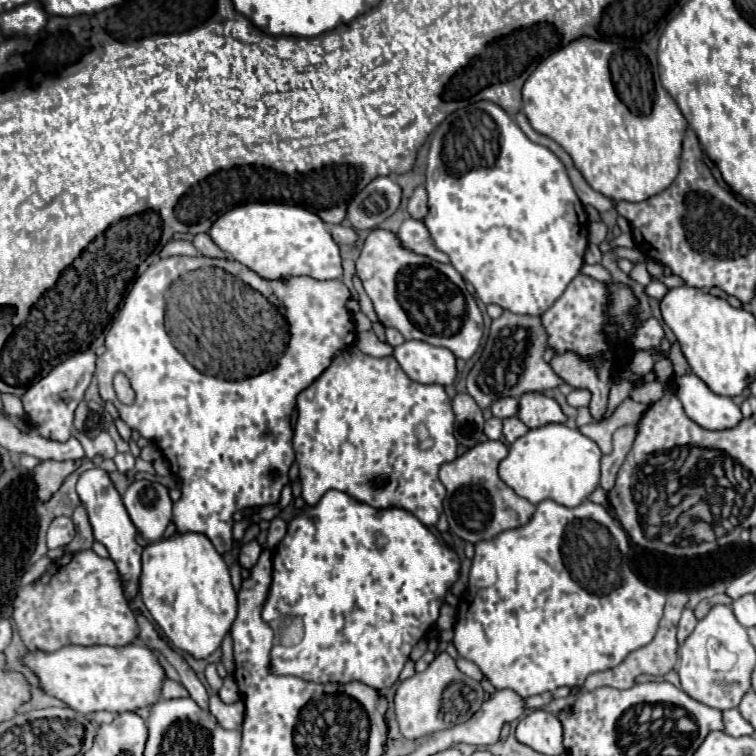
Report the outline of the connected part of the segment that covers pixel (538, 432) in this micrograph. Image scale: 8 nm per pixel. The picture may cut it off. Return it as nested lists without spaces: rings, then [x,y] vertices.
[[[551,423],[531,429],[509,445],[509,455],[499,463],[499,477],[521,497],[531,503],[553,499],[565,507],[581,505],[599,487],[599,447],[579,429]]]

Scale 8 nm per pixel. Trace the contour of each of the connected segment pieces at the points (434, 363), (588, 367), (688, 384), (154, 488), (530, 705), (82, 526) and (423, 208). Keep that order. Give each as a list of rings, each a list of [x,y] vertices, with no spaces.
[[[405,341],[393,349],[393,357],[403,371],[423,385],[453,385],[457,377],[455,355],[443,347],[433,347],[423,341]]]
[[[613,351],[605,355],[605,365],[593,365],[589,361],[579,359],[575,353],[557,355],[551,359],[551,369],[571,387],[589,389],[591,391],[591,403],[589,411],[595,421],[601,421],[607,411],[607,397],[611,387],[611,369],[613,366]]]
[[[697,375],[677,377],[673,383],[675,395],[681,399],[689,419],[709,431],[725,431],[737,427],[743,419],[741,409],[729,397],[715,395]]]
[[[135,481],[123,495],[123,505],[147,541],[159,541],[171,523],[171,499],[167,487],[157,481]]]
[[[543,693],[543,695],[535,695],[535,697],[527,697],[527,699],[523,699],[525,709],[541,709],[555,697],[557,697],[557,693]]]
[[[77,507],[71,519],[73,519],[73,523],[75,523],[77,535],[75,535],[75,539],[65,547],[65,551],[77,553],[77,551],[91,549],[91,545],[93,545],[95,539],[93,539],[93,531],[91,531],[91,523],[89,523],[89,519],[87,519],[85,507]]]
[[[423,185],[415,187],[411,199],[409,199],[409,213],[413,219],[423,219],[425,213],[427,213],[427,191]]]

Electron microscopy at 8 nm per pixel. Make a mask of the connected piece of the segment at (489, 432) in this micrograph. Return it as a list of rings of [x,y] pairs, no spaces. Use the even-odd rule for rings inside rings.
[[[491,417],[489,421],[485,421],[485,435],[489,439],[501,439],[503,437],[503,421],[497,417]]]

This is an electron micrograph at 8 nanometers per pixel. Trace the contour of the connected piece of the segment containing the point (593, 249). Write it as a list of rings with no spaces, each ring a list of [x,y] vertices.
[[[588,244],[584,253],[584,262],[587,264],[600,264],[602,260],[602,252],[598,245]]]

